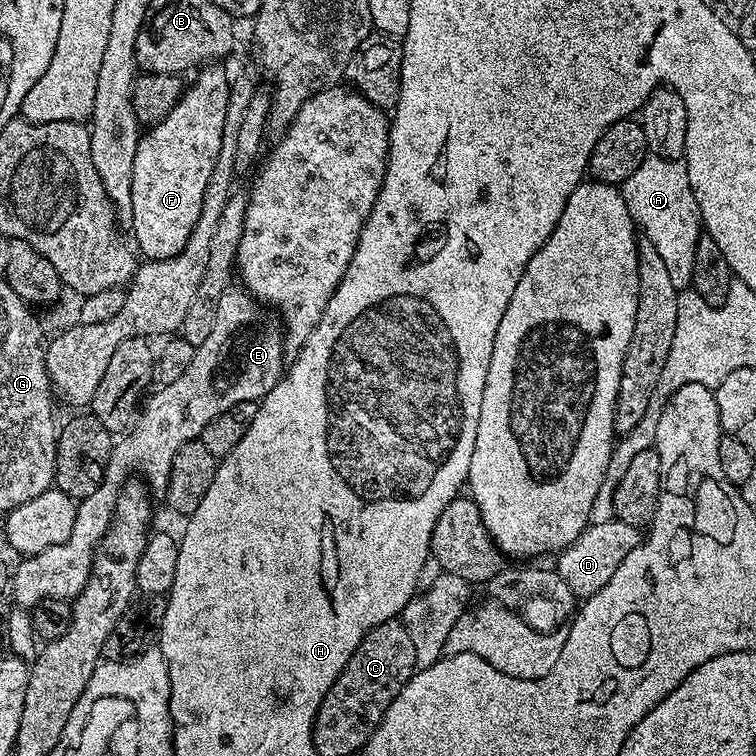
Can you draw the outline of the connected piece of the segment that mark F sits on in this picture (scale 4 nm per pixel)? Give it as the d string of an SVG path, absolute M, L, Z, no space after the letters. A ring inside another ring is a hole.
M204 66L195 73L196 81L184 89L180 101L162 122L151 125L141 135L138 154L134 154L134 182L132 183L132 219L130 227L136 235L135 247L145 261L174 258L186 246L198 214L202 214L202 198L206 198L206 184L214 174L218 150L222 150L222 130L226 126L226 106L230 79L224 66Z

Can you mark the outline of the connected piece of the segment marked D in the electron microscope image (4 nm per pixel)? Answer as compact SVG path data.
M613 519L605 523L589 523L584 529L584 533L576 539L568 548L559 553L560 560L554 564L554 568L559 572L567 586L576 598L587 598L593 596L606 582L610 582L614 570L622 566L626 554L640 545L642 539L641 529L630 526L626 522Z

